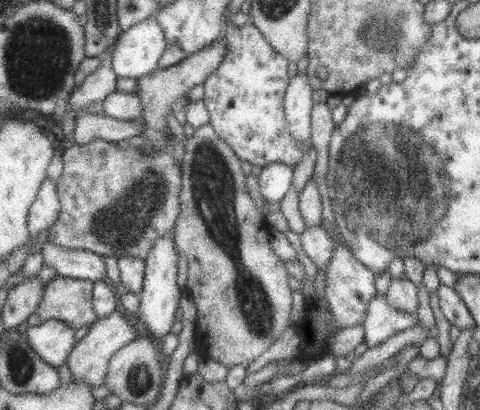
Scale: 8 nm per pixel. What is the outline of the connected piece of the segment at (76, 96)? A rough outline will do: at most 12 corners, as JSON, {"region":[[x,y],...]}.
{"region":[[114,47],[102,66],[76,88],[70,100],[79,114],[117,91],[121,76],[114,68]]}

